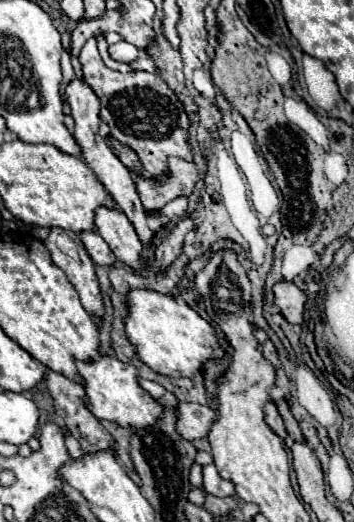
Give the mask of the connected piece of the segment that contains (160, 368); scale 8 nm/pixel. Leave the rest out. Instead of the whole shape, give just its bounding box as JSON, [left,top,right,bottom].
[123,291,223,377]

